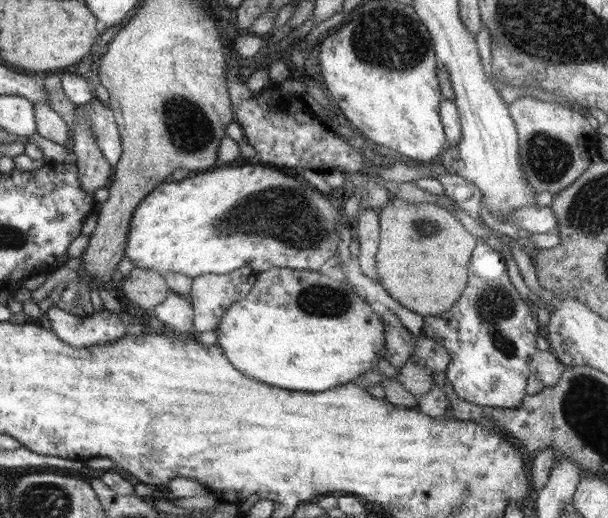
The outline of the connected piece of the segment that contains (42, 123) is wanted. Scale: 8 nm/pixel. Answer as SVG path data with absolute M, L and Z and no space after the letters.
M33 103L36 133L47 140L52 140L62 145L67 140L69 134L68 123L58 113L55 112L47 103Z

